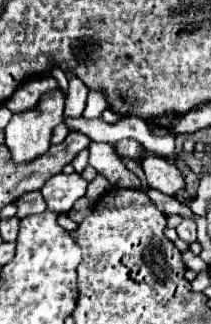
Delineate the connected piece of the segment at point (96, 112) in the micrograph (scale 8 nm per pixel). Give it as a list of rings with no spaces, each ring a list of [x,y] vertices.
[[[90,91],[88,93],[88,103],[86,103],[86,111],[82,115],[86,115],[86,119],[96,119],[102,117],[102,111],[108,109],[108,101],[104,97],[102,91]]]

